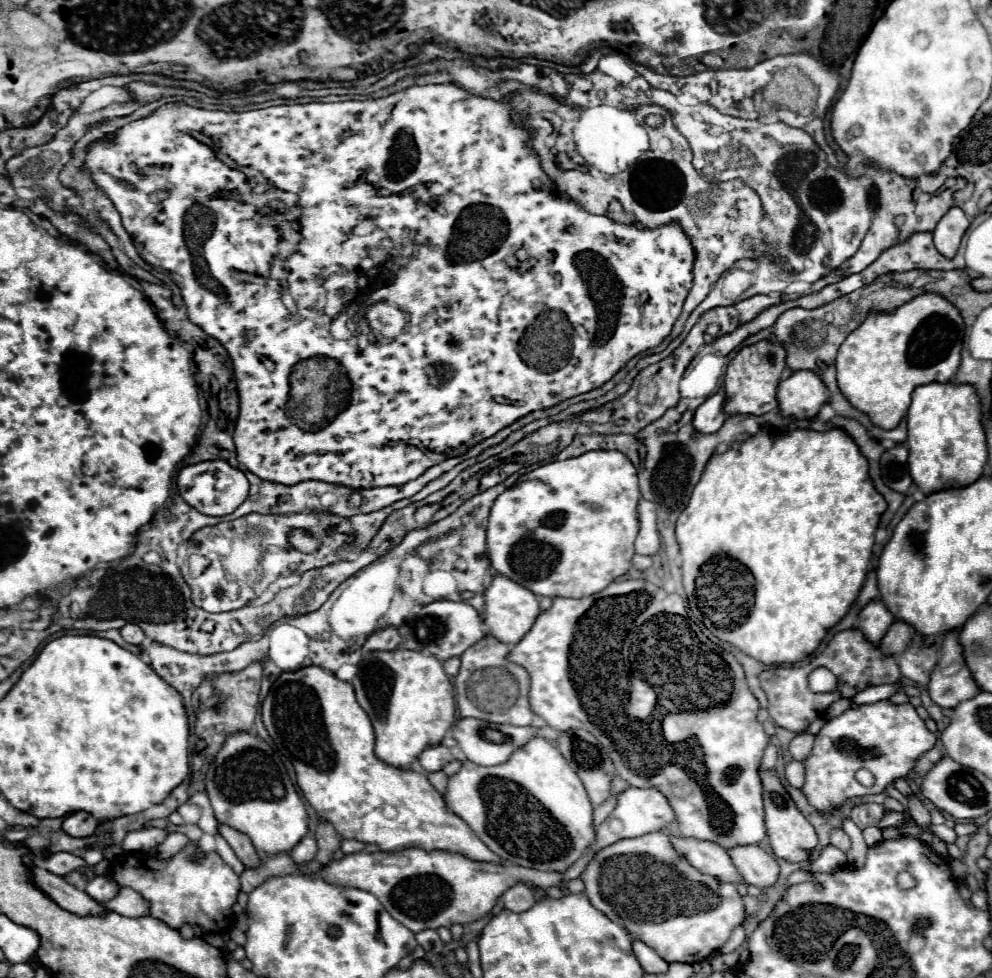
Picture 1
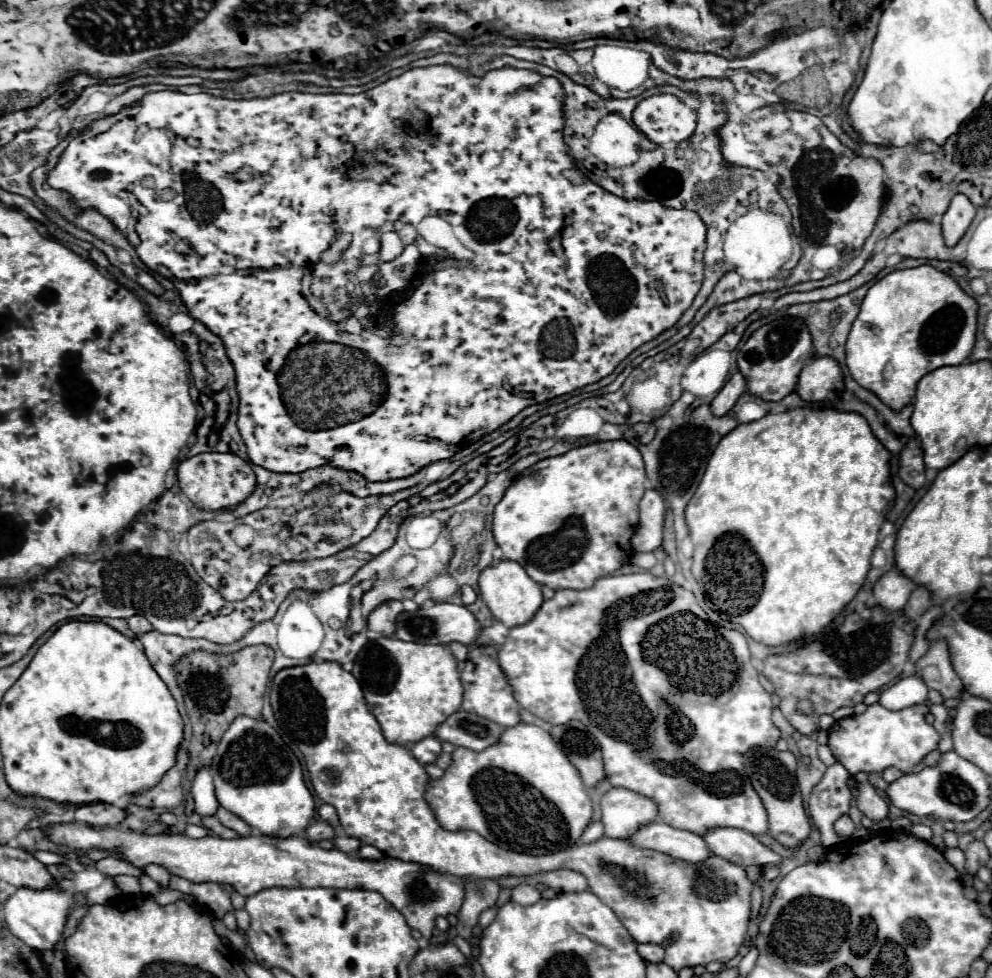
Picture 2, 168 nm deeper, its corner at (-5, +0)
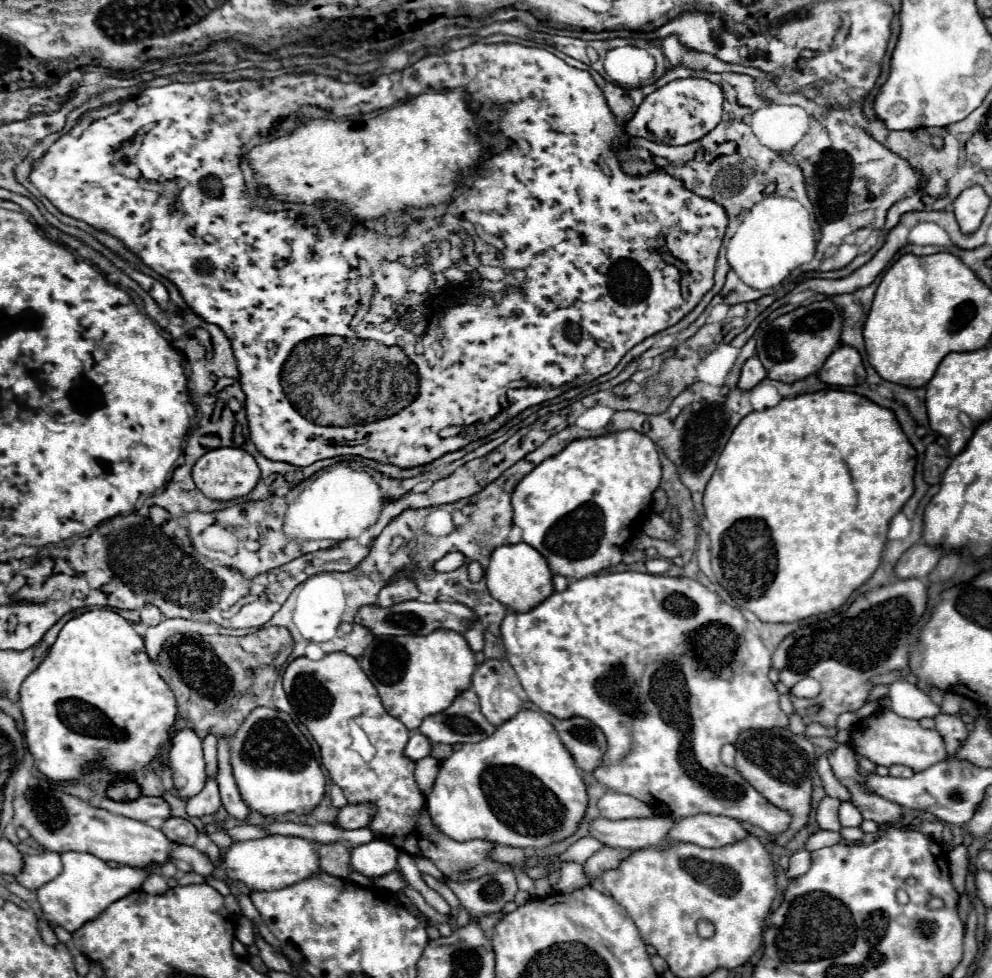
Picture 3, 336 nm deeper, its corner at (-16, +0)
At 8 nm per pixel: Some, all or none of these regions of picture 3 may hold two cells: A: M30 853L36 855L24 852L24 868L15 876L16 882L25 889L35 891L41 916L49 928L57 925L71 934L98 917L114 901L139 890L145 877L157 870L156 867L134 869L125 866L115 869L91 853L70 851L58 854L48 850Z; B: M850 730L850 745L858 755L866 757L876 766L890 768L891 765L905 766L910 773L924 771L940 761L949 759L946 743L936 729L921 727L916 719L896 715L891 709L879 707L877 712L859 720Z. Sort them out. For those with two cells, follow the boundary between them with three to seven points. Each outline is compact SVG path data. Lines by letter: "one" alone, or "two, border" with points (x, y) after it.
A: two, border (61, 854), (60, 862), (62, 867), (59, 874), (34, 890)
B: one

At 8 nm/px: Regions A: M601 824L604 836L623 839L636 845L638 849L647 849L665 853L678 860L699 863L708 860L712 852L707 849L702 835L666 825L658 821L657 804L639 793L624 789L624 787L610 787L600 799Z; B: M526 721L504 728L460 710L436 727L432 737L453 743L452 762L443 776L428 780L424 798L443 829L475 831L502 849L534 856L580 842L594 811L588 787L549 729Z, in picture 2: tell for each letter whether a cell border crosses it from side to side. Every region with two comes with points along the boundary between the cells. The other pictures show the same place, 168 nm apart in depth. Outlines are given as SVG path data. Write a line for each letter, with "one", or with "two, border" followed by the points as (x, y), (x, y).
A: two, border (657, 820), (655, 819), (643, 824), (626, 839)
B: two, border (504, 728), (499, 739), (494, 744), (479, 751), (473, 751), (464, 746), (453, 748)

